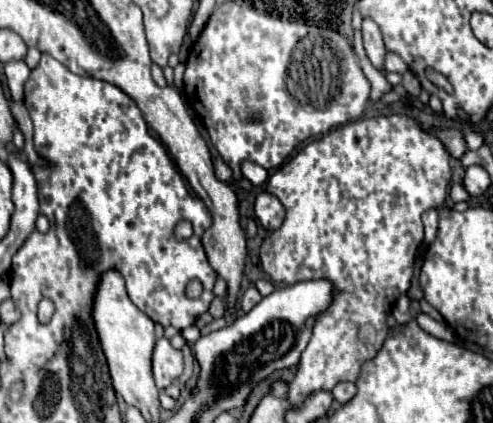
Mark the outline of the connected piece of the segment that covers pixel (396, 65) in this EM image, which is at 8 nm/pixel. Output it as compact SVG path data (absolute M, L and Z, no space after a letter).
M387 51L383 67L385 67L385 71L397 71L397 73L405 73L407 71L407 63L397 53L391 53L391 51Z

